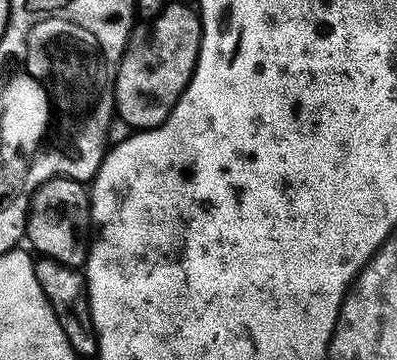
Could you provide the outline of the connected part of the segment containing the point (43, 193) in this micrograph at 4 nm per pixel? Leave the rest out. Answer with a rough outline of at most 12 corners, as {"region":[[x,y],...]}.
{"region":[[51,179],[31,194],[32,252],[82,268],[91,250],[88,188]]}

